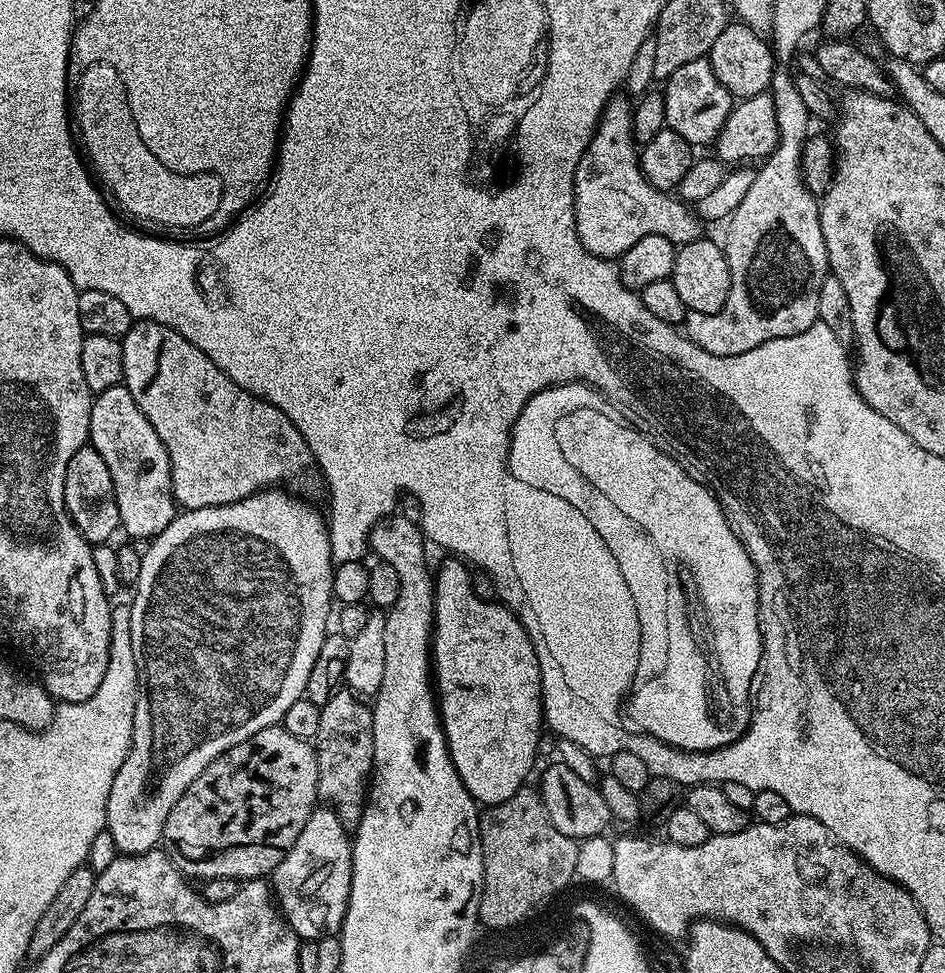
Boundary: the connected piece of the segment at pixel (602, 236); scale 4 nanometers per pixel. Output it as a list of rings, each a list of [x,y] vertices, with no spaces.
[[[613,96],[604,107],[600,125],[582,154],[574,176],[574,218],[578,238],[585,250],[603,260],[616,260],[630,250],[634,242],[642,242],[642,238],[650,234],[662,234],[662,238],[670,238],[677,246],[705,235],[705,225],[685,201],[663,188],[656,188],[644,177],[638,145],[632,137],[633,109],[622,96]]]

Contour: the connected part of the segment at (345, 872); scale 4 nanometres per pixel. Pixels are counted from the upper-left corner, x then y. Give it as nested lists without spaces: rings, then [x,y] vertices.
[[[327,806],[313,808],[310,818],[306,818],[306,826],[302,826],[302,834],[298,834],[294,846],[288,848],[282,862],[272,873],[270,884],[284,919],[301,941],[320,942],[323,936],[335,937],[339,933],[348,909],[348,895],[352,885],[352,840],[335,809]]]

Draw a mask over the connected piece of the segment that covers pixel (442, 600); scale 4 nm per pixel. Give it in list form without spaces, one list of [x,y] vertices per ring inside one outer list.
[[[447,558],[442,561],[434,572],[434,611],[432,613],[432,671],[434,673],[434,691],[438,697],[440,723],[444,725],[444,737],[448,743],[448,753],[452,764],[458,770],[458,778],[466,786],[466,790],[476,799],[477,805],[491,806],[506,802],[520,788],[525,787],[528,775],[532,772],[532,759],[536,756],[536,747],[540,744],[540,728],[545,727],[544,707],[540,697],[540,667],[538,654],[533,640],[524,628],[524,621],[508,608],[503,608],[495,599],[483,600],[478,598],[471,589],[471,582],[466,575],[465,561],[459,558]]]

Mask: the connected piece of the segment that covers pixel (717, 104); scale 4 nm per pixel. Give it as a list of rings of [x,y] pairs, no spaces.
[[[706,58],[688,62],[679,66],[663,81],[662,93],[665,102],[665,125],[677,132],[687,144],[711,145],[722,130],[726,118],[730,118],[734,107],[734,97],[728,93],[726,86],[714,74],[712,64]]]

